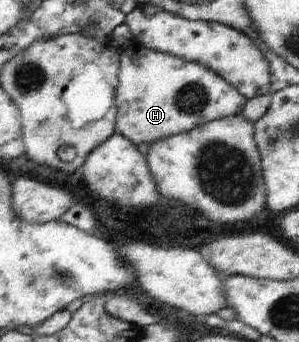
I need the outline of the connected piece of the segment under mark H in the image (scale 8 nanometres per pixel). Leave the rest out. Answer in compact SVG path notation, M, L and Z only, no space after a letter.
M138 42L121 44L120 52L115 128L116 133L134 145L152 145L154 141L190 131L193 127L241 114L246 105L246 97L234 86L198 62L160 53Z

